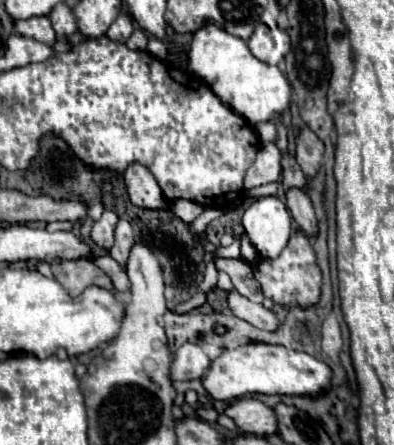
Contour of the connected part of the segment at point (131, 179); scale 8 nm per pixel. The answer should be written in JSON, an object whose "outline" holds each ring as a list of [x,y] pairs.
{"outline":[[[138,162],[130,164],[124,172],[124,180],[126,180],[126,188],[128,188],[128,196],[132,204],[142,206],[142,208],[166,208],[168,206],[156,178],[146,166]]]}

